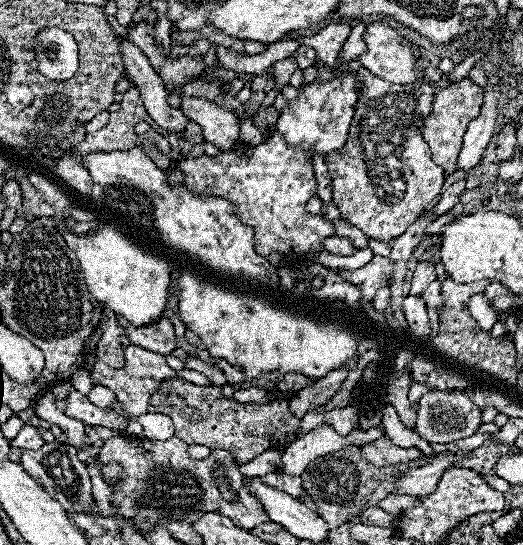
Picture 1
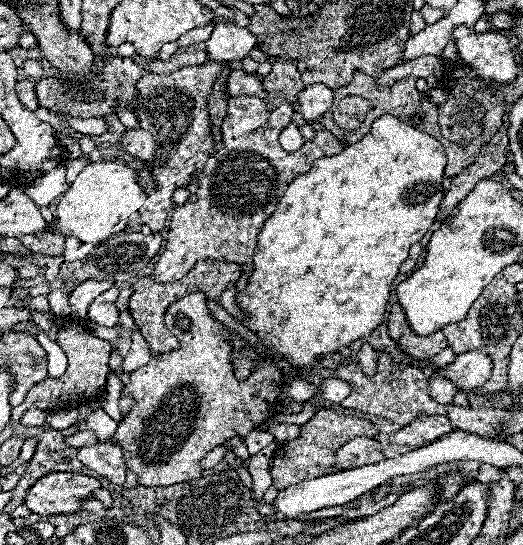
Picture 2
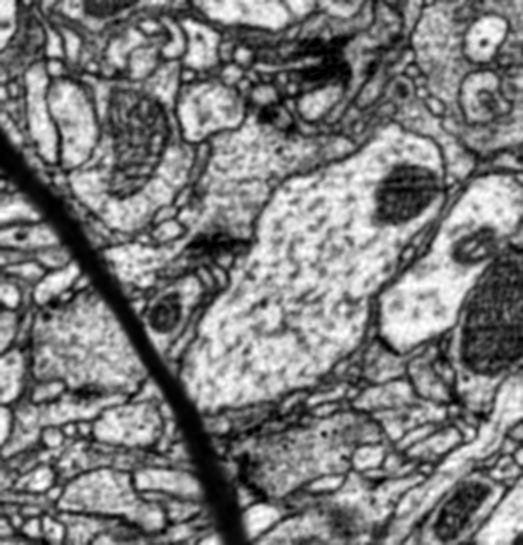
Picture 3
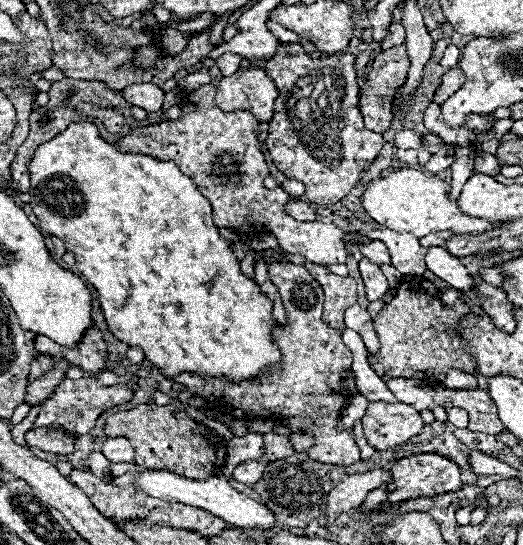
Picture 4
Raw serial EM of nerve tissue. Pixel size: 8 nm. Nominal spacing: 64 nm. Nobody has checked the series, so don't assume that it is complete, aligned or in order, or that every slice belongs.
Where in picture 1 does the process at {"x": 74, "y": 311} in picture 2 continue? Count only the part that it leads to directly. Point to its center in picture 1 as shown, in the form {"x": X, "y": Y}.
{"x": 425, "y": 274}

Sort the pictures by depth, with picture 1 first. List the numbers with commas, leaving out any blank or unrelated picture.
1, 3, 4, 2

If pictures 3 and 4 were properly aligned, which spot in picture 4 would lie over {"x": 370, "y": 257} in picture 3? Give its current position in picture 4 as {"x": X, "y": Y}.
{"x": 103, "y": 256}

